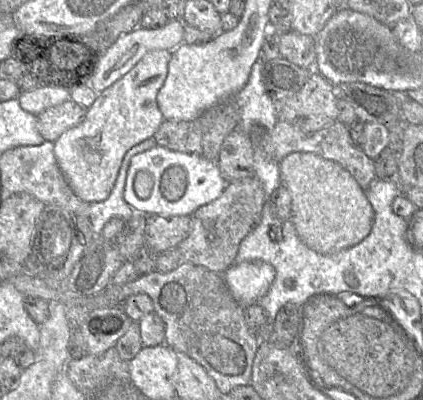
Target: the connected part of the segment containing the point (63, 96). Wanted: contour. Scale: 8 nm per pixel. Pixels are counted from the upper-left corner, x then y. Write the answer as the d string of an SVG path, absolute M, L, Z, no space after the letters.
M68 85L40 86L34 90L20 92L18 101L25 112L39 115L43 111L58 106L71 99Z

